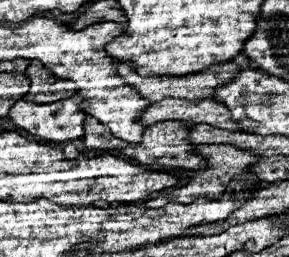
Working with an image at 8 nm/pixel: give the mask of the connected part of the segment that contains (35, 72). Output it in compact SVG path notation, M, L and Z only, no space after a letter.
M36 59L30 61L30 65L25 74L31 82L29 91L31 94L23 96L23 100L29 100L29 102L37 102L37 104L57 102L57 100L61 100L61 98L71 96L71 92L66 91L75 92L78 89L76 84L71 80L55 78L55 76L53 76L53 74L51 74L51 72Z

